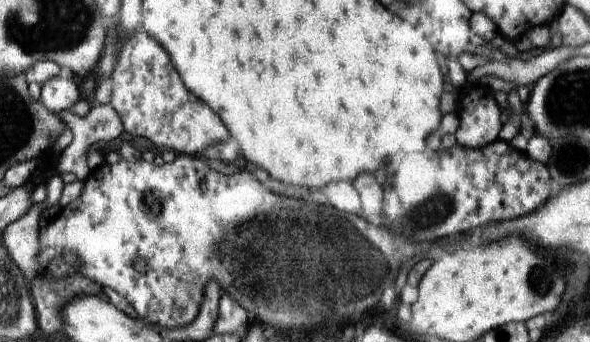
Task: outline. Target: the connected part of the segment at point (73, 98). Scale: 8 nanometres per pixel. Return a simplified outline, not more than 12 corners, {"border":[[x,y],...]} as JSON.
{"border":[[55,76],[41,85],[41,102],[53,113],[81,99],[80,82]]}

